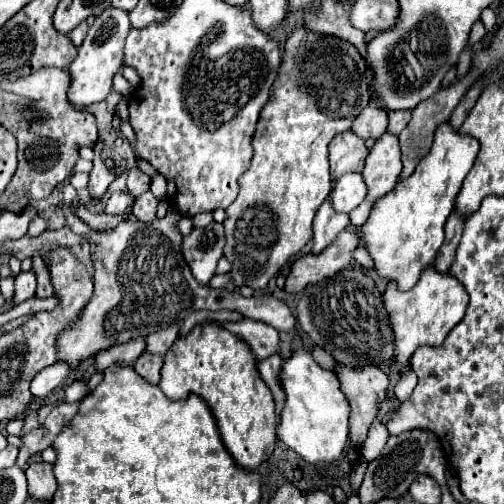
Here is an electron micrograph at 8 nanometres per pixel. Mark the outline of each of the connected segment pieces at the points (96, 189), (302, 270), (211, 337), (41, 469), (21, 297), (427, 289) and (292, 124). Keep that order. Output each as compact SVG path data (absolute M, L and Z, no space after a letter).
M96 141L94 145L94 161L92 161L92 171L90 171L90 181L88 181L88 191L92 197L102 197L102 193L108 189L108 185L116 179L116 171L118 167L110 167L104 163L104 157L102 157L102 151L104 151L104 143L102 141Z
M346 229L338 235L338 239L326 247L320 255L304 255L294 265L290 275L286 277L286 293L302 293L306 285L320 283L328 277L334 277L352 261L352 251L358 245L356 233Z
M206 323L206 325L196 325L192 333L188 333L184 339L176 341L172 349L164 355L164 365L162 365L162 379L160 379L160 389L170 397L170 399L184 399L190 393L202 397L206 405L210 407L216 423L220 437L224 441L226 451L230 451L232 459L236 461L238 467L254 471L266 461L276 445L276 407L274 407L274 397L272 391L264 385L258 369L256 369L256 359L248 345L234 337L232 333L224 331L216 323Z
M32 463L26 469L26 479L28 479L28 497L34 501L44 501L50 503L52 495L56 491L56 479L52 473L50 463Z
M32 271L30 273L20 273L16 277L16 291L14 291L14 297L12 297L10 305L16 307L18 303L34 297L34 293L36 293L36 277L34 277L34 273Z
M434 267L424 269L420 281L406 293L398 291L394 283L388 283L384 291L384 307L388 309L388 317L392 321L396 337L396 355L392 361L396 363L400 375L408 373L412 353L416 353L418 347L422 345L438 347L444 343L452 327L464 317L466 305L468 305L468 295L464 287L458 283L458 279L454 279L448 273L438 273Z
M298 27L288 35L278 77L270 89L270 99L260 113L252 137L252 165L244 175L240 175L238 197L226 209L224 257L232 263L228 275L234 279L236 287L248 285L252 289L264 289L284 263L298 255L300 249L312 239L312 219L332 191L328 143L334 135L352 127L356 113L360 113L368 101L370 93L364 57L352 43L332 35L320 35L306 27Z

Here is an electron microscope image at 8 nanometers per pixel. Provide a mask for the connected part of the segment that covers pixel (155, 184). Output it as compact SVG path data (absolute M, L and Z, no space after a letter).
M152 175L150 177L150 191L156 199L166 199L166 181L162 175Z

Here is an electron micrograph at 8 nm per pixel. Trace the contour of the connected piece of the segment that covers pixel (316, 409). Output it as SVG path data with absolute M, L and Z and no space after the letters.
M298 349L282 363L280 387L284 391L284 409L280 415L278 439L308 463L338 461L348 441L350 405L340 391L336 373L322 369L308 351Z

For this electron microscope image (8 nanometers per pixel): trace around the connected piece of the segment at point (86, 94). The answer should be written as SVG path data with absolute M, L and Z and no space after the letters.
M108 7L96 23L90 27L84 43L78 47L78 55L68 67L70 73L70 89L68 89L68 101L76 109L86 109L88 105L100 103L106 99L106 95L112 91L112 77L118 69L122 69L124 59L124 41L130 31L130 19L128 13L122 9Z

